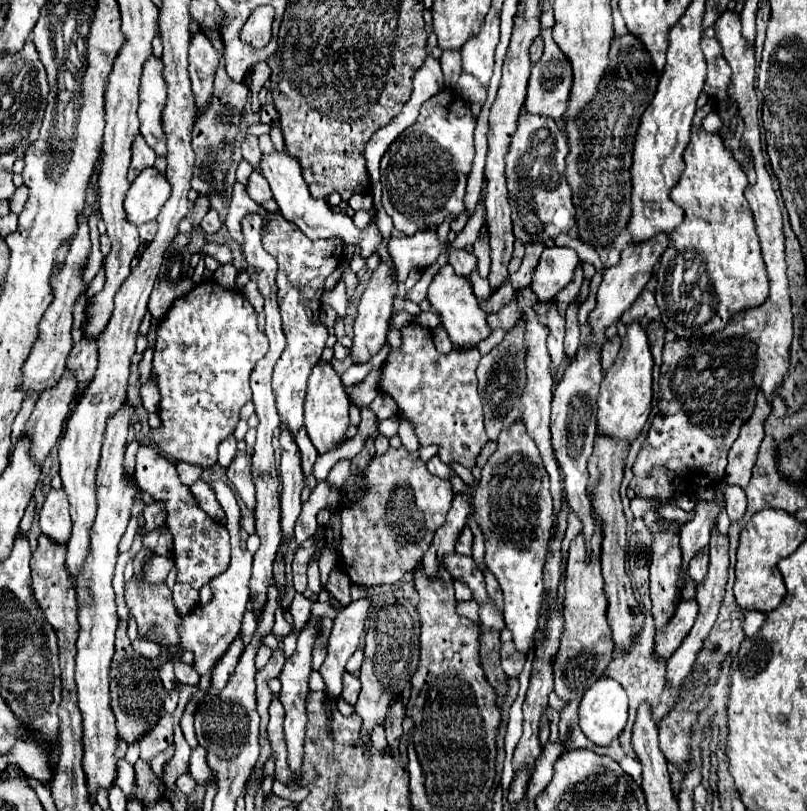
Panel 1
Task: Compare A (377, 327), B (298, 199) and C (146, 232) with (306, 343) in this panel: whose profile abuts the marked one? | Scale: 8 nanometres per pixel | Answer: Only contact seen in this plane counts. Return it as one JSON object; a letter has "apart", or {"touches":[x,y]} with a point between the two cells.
{"A":"apart","B":{"touches":[306,235]},"C":"apart"}

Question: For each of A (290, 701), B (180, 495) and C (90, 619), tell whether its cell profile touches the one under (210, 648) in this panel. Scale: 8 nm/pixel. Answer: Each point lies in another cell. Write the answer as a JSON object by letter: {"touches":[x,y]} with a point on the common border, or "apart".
{"A":"apart","B":{"touches":[220,573]},"C":"apart"}

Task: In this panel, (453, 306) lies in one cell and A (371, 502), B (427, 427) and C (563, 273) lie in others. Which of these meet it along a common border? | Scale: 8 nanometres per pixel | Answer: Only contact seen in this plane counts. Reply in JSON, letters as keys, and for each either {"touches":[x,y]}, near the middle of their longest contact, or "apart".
{"A":"apart","B":{"touches":[465,347]},"C":"apart"}

